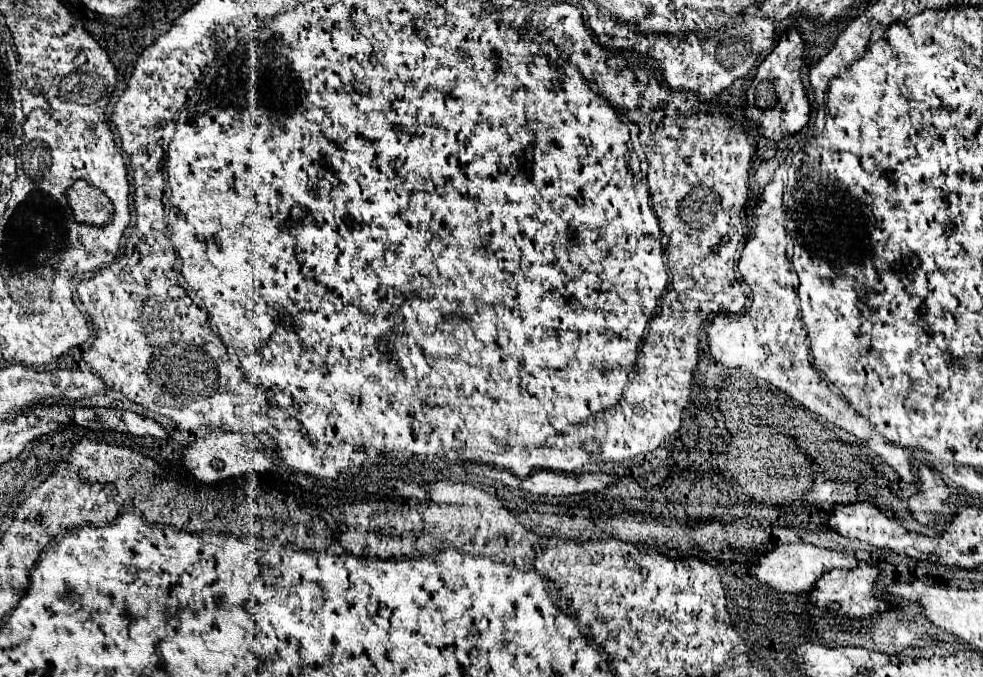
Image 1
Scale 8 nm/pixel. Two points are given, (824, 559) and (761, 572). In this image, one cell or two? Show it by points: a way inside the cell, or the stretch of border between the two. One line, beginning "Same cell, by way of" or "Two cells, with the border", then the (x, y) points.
Same cell, by way of (815, 562), (770, 577)

